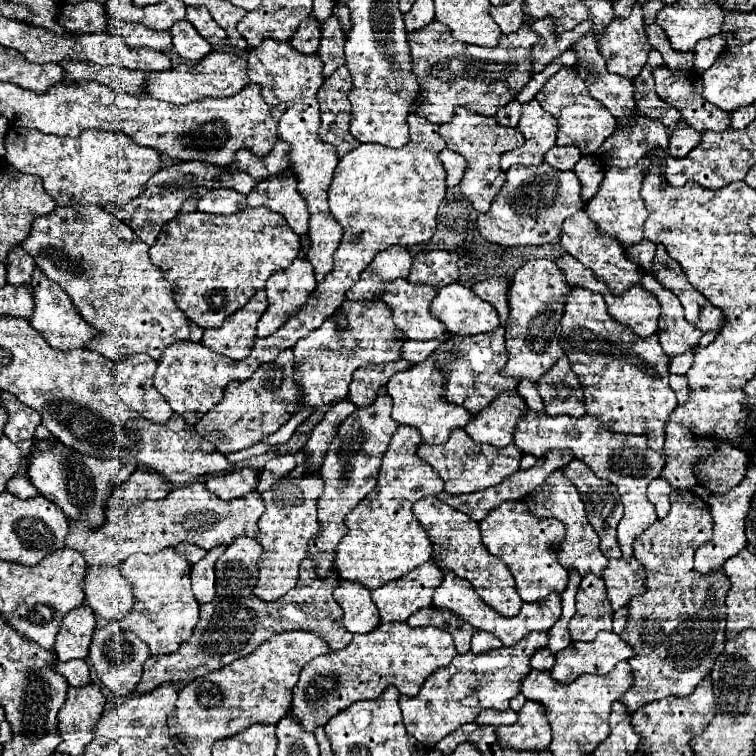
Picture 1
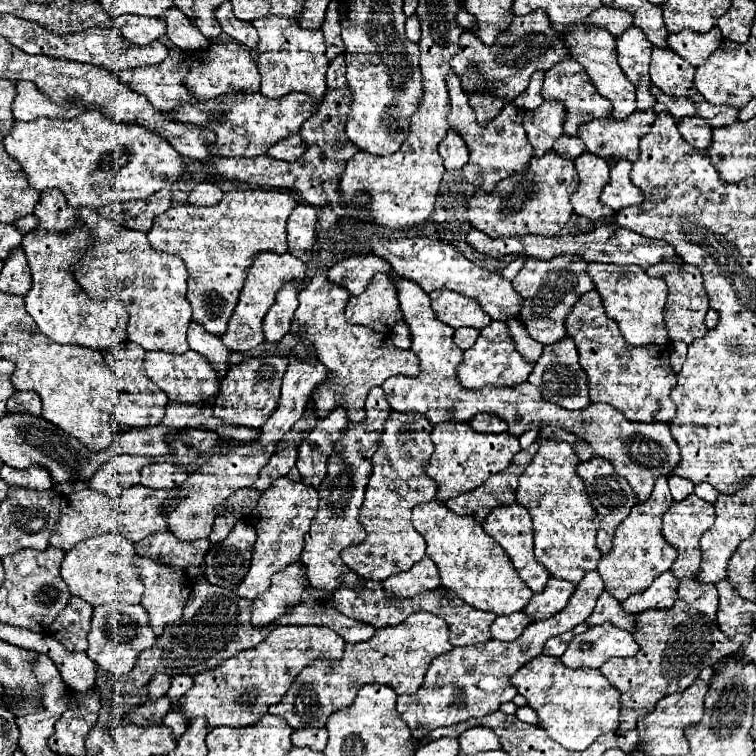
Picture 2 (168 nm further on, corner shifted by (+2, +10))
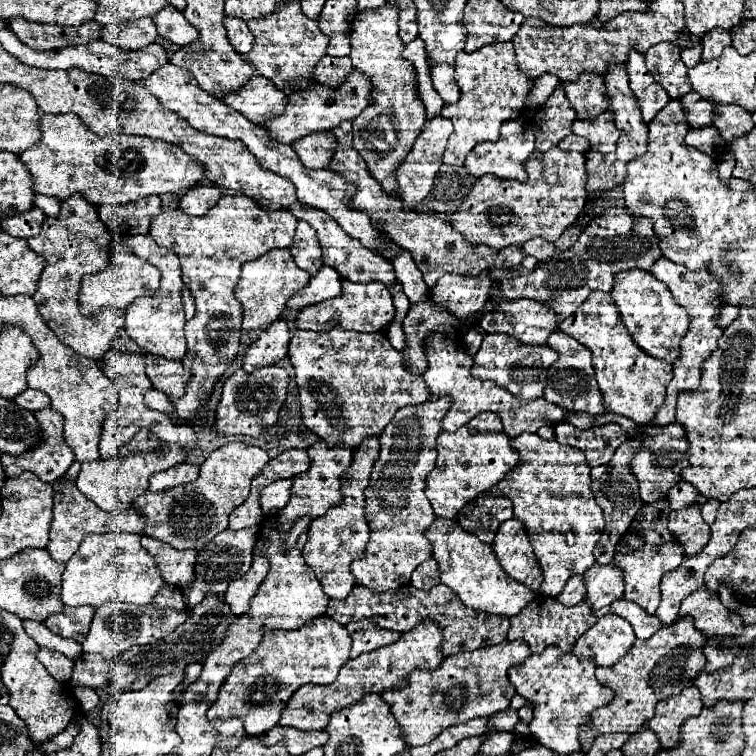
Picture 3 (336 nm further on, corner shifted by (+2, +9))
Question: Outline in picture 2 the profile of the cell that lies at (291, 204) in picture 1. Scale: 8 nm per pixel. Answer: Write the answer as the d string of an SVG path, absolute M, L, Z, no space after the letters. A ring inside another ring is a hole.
M298 204L290 214L288 252L300 258L302 262L310 262L314 240L316 240L316 208Z

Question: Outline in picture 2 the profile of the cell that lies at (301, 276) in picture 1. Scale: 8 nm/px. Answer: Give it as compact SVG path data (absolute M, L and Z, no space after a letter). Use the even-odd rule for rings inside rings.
M284 286L278 292L274 306L268 310L268 314L264 318L264 338L266 338L266 342L276 344L290 330L292 316L294 316L296 306L298 306L298 292L300 292L298 286Z

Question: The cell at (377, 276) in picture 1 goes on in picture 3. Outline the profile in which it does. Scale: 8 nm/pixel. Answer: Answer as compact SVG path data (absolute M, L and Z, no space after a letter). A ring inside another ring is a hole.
M324 265L308 283L308 287L304 287L304 291L298 291L294 297L292 297L292 303L290 307L306 307L306 305L316 305L320 301L326 301L326 299L334 299L334 297L340 297L342 295L342 275Z

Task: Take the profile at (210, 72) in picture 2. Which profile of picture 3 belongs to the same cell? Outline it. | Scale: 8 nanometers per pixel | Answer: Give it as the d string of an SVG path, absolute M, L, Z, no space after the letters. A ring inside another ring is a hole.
M260 75L250 77L240 89L224 93L220 101L248 117L252 123L260 123L260 119L268 119L268 115L280 115L286 107L286 95Z

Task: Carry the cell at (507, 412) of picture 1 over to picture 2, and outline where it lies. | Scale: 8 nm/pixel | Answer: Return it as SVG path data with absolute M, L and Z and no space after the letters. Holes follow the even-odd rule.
M476 414L476 418L472 418L470 426L484 434L500 434L500 432L506 432L506 428L508 428L506 422L502 418L498 418L496 414Z

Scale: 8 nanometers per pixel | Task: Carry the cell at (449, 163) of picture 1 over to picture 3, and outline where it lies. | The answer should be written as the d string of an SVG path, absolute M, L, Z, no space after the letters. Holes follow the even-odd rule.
M510 41L506 43L496 43L480 47L474 53L466 53L460 51L460 55L456 55L456 63L454 63L454 71L456 71L456 81L460 87L461 98L454 105L446 105L441 110L443 117L449 118L452 121L454 131L448 139L448 147L444 151L442 161L446 165L464 165L466 155L474 149L476 143L480 141L496 141L500 137L500 125L508 119L516 119L522 115L524 111L524 99L528 95L528 91L532 89L532 79L528 79L518 67L516 67L516 59L514 59L514 47Z

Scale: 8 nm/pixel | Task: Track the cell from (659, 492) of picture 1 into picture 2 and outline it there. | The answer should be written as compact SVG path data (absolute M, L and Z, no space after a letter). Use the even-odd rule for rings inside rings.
M658 478L648 502L642 502L640 506L632 508L630 516L616 528L610 554L602 556L598 562L598 574L602 576L606 590L616 600L624 602L624 598L648 588L654 578L670 570L674 560L678 558L676 548L672 548L662 536L662 514L672 506L672 502L674 500L670 496L668 478Z

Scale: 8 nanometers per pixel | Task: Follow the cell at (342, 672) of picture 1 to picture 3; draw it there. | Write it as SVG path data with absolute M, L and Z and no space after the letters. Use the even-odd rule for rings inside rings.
M422 619L414 629L400 635L396 643L380 647L380 651L362 653L356 659L348 659L344 667L340 669L338 677L330 685L314 685L308 683L300 687L292 699L286 703L286 707L280 713L280 725L294 727L300 731L320 731L328 725L330 715L334 711L340 711L344 707L350 707L358 703L366 693L384 693L390 689L402 689L408 685L408 677L412 671L434 671L440 667L444 655L442 655L442 629L432 619Z

